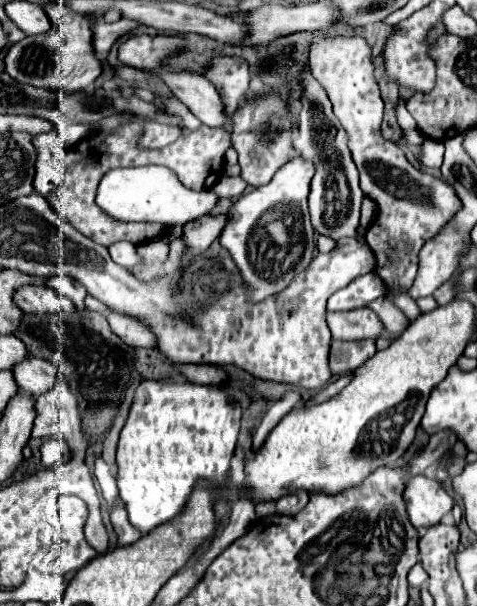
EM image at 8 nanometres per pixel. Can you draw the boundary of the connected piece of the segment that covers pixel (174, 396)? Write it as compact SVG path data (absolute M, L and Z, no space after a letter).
M143 380L137 386L127 422L119 434L117 444L117 488L119 496L127 504L131 524L139 528L141 534L147 534L159 524L175 518L185 508L187 498L199 478L209 480L215 488L227 482L229 460L239 436L241 416L241 406L231 400L219 386L195 386L189 382L175 384L155 380Z

